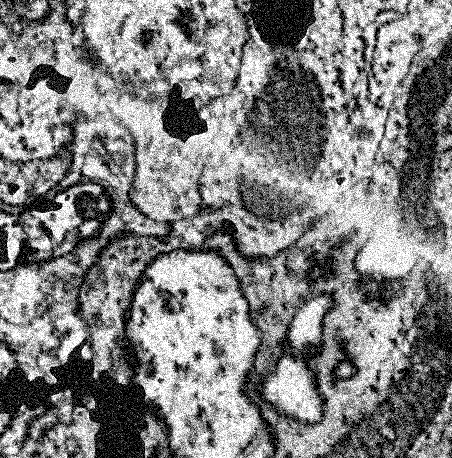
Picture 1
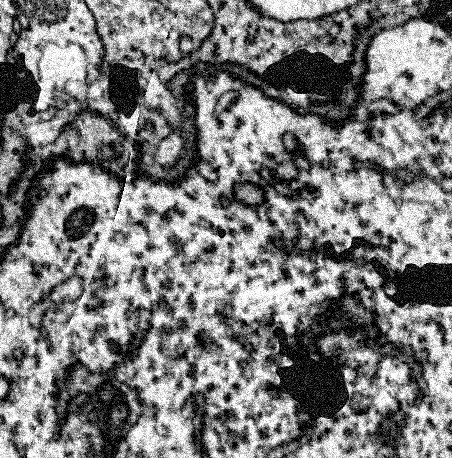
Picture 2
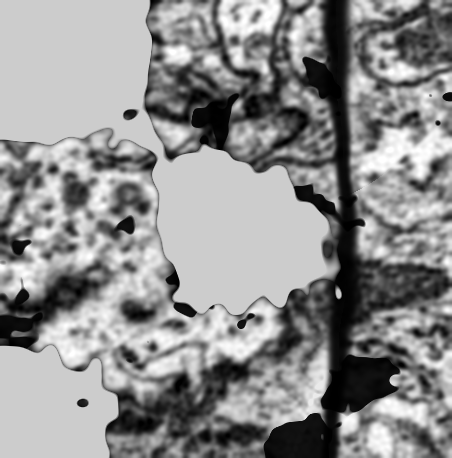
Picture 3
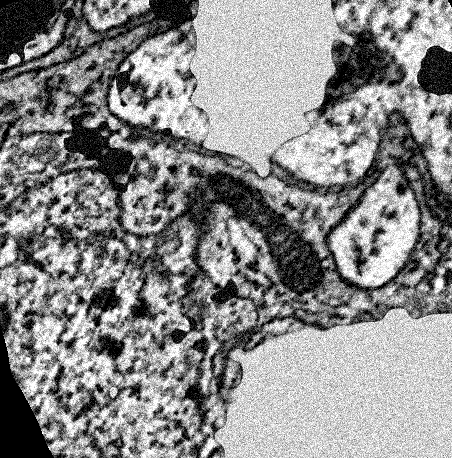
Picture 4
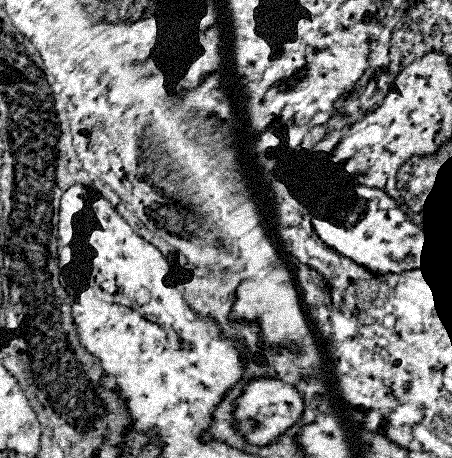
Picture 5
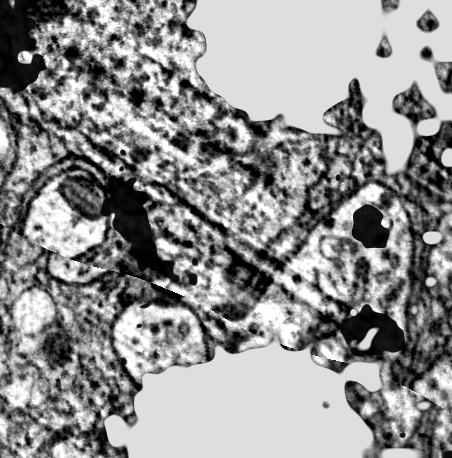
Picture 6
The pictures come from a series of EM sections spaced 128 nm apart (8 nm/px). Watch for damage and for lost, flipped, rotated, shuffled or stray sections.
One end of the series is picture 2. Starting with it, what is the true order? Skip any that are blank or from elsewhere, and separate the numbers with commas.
2, 3, 1, 5, 4, 6

